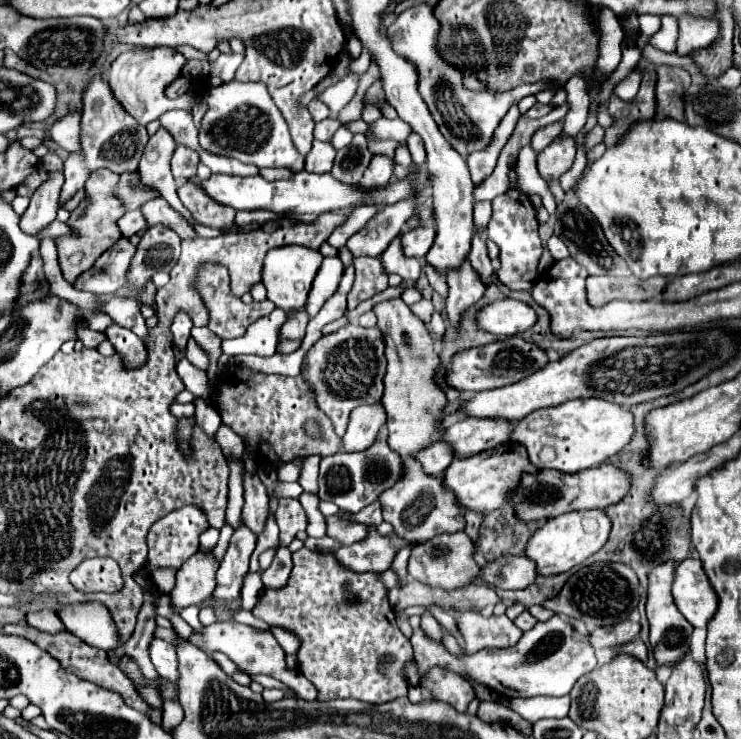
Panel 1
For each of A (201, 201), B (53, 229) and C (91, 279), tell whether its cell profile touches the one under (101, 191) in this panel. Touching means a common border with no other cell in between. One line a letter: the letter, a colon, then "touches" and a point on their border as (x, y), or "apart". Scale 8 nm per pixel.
A: apart
B: touches (64, 234)
C: touches (96, 260)

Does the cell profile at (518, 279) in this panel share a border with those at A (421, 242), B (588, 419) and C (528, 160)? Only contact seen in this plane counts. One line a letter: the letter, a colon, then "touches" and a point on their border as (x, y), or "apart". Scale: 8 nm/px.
A: apart
B: apart
C: touches (522, 191)

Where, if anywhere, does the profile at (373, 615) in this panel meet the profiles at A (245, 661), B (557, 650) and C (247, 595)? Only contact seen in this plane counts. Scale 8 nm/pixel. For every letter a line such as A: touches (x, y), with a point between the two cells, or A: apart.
A: touches (308, 680)
B: touches (412, 648)
C: touches (258, 598)

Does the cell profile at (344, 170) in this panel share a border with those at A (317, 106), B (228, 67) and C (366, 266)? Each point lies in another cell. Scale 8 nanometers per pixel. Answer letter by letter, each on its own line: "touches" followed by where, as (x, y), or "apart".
A: apart
B: apart
C: apart

